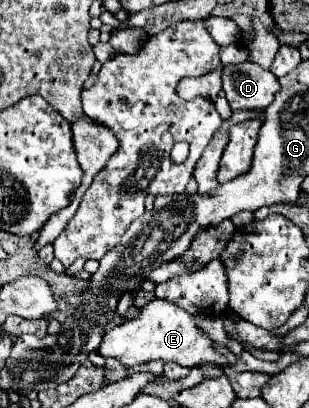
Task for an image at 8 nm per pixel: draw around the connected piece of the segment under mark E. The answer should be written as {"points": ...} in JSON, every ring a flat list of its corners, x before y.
{"points":[[154,298,148,302,136,318,126,320,124,324,112,328,104,334,102,344,98,346,98,352,106,356,120,358,124,366,142,364,148,360,164,360,164,362,178,362,182,366,198,366,202,362,214,362,214,364,228,364,228,358,220,354,214,348,214,342,210,336,196,326,196,316,188,310,180,308,178,304,162,298]]}

